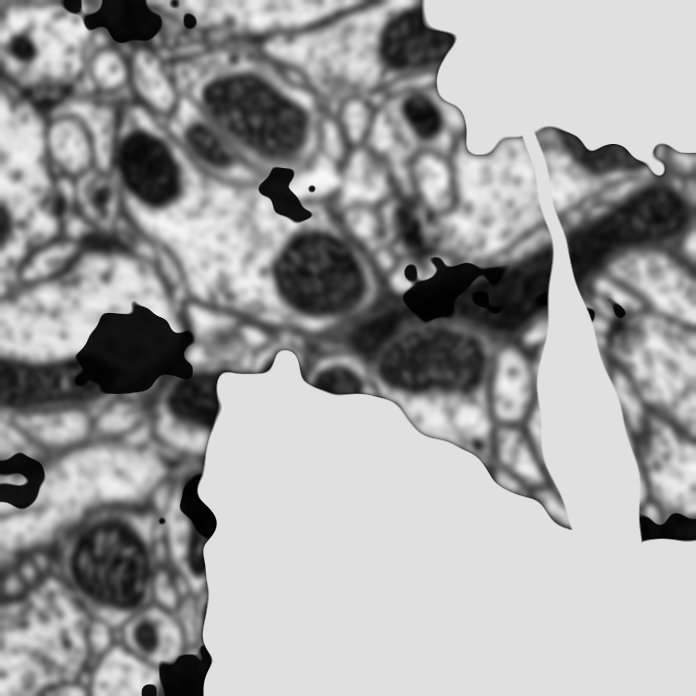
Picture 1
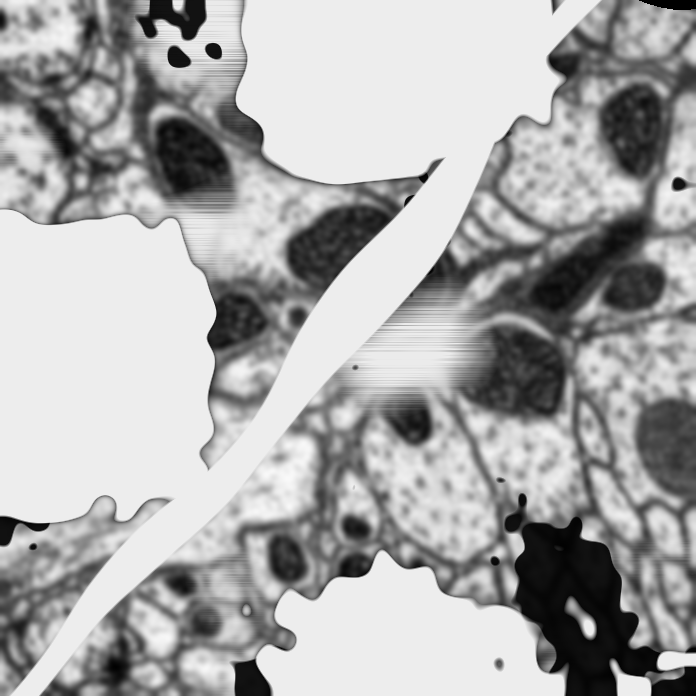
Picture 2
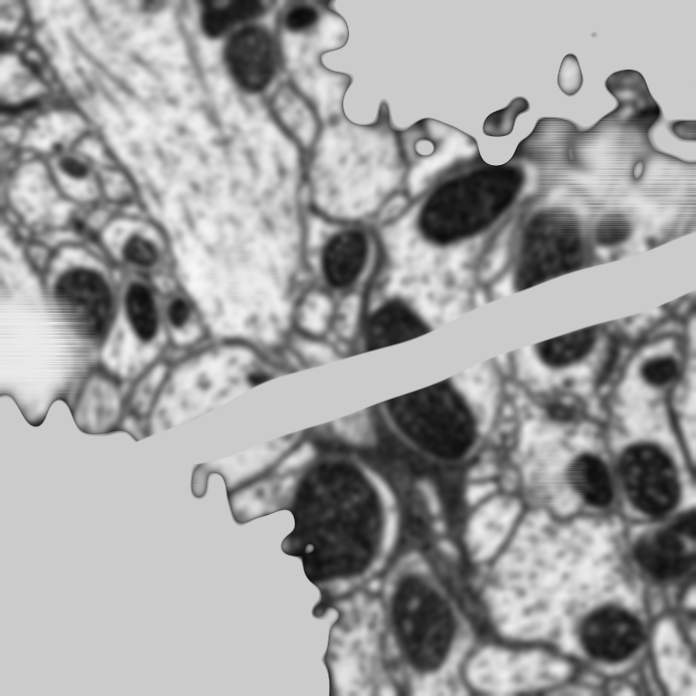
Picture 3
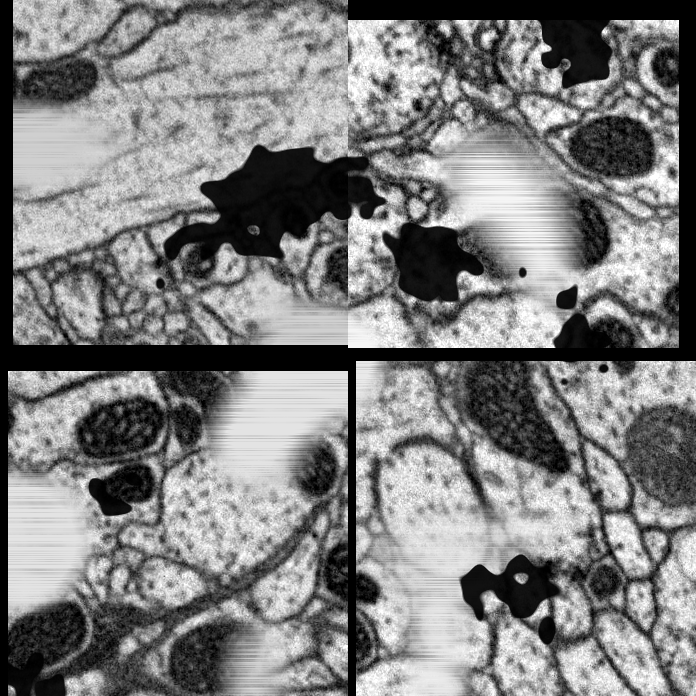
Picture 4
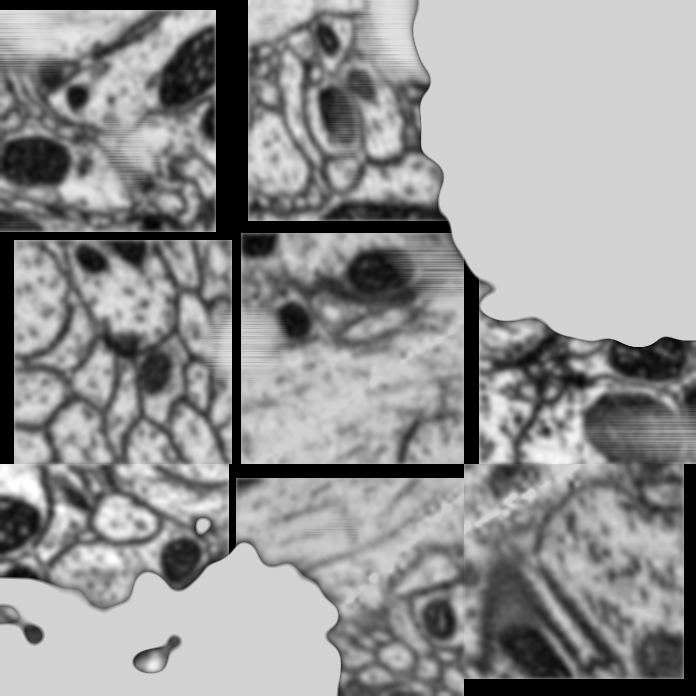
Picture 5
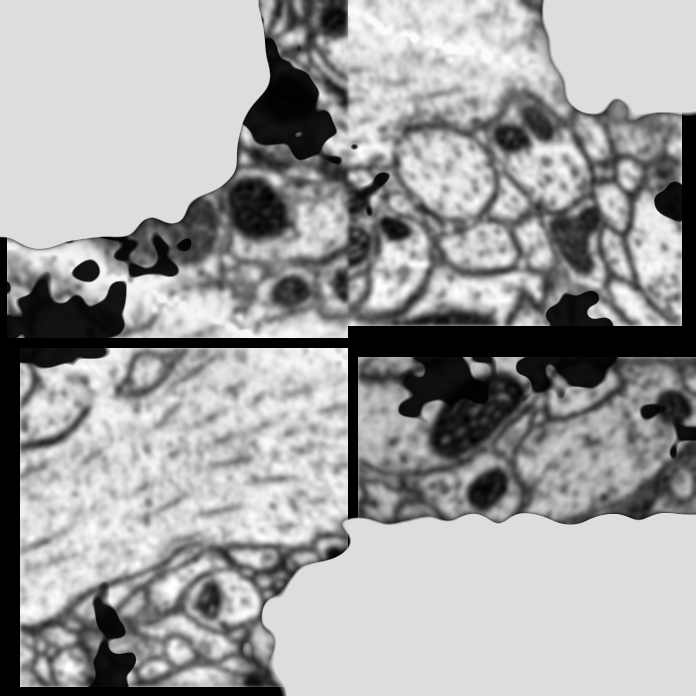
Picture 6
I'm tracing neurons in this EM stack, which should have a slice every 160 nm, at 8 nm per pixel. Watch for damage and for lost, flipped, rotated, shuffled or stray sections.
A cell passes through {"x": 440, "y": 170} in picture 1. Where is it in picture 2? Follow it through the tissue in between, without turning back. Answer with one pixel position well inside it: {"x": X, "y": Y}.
{"x": 495, "y": 214}

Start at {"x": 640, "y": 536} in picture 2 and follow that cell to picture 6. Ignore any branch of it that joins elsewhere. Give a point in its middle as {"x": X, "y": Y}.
{"x": 612, "y": 203}

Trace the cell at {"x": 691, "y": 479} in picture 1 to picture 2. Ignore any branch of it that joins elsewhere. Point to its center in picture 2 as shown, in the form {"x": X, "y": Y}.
{"x": 664, "y": 531}

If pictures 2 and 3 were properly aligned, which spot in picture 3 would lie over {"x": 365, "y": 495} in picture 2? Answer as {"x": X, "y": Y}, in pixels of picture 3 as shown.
{"x": 212, "y": 333}

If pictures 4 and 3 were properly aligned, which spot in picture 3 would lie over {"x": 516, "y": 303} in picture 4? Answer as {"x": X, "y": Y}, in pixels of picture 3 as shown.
{"x": 386, "y": 174}

